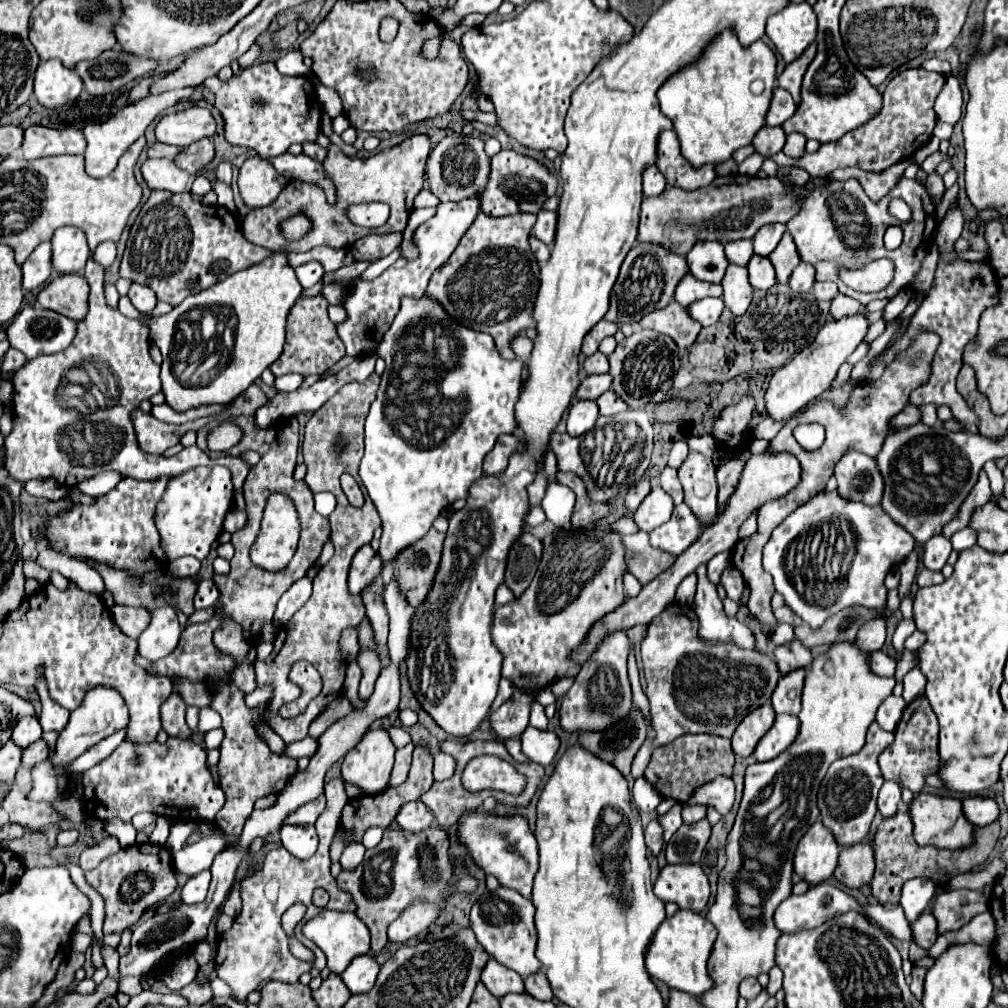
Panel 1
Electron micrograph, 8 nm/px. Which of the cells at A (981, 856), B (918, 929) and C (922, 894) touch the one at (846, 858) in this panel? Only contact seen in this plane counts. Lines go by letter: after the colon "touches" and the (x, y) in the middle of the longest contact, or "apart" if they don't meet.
A: touches (874, 862)
B: apart
C: apart

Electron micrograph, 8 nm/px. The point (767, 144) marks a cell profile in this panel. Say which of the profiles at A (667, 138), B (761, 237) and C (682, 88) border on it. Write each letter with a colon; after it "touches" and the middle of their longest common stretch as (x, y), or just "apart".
A: apart
B: apart
C: touches (755, 134)

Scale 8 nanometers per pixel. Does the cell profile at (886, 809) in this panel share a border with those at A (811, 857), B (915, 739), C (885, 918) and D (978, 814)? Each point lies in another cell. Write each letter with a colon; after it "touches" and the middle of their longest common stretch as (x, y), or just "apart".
A: apart
B: touches (896, 781)
C: apart
D: apart

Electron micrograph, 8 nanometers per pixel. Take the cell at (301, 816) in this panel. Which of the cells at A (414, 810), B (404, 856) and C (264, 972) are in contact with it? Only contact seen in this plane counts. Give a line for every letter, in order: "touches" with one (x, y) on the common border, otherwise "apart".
A: apart
B: apart
C: touches (323, 809)

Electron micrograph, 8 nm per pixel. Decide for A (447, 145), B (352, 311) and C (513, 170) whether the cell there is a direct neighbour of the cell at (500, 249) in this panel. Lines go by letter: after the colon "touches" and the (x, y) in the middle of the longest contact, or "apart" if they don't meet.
A: apart
B: touches (450, 254)
C: touches (506, 215)

